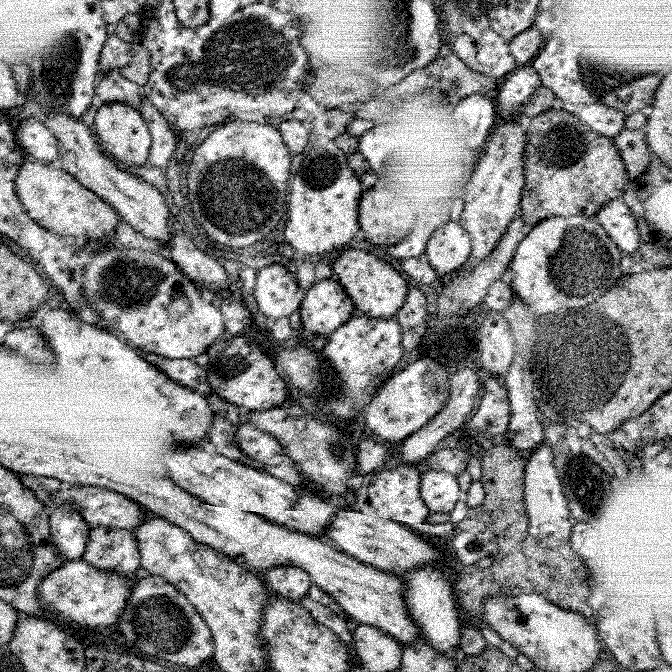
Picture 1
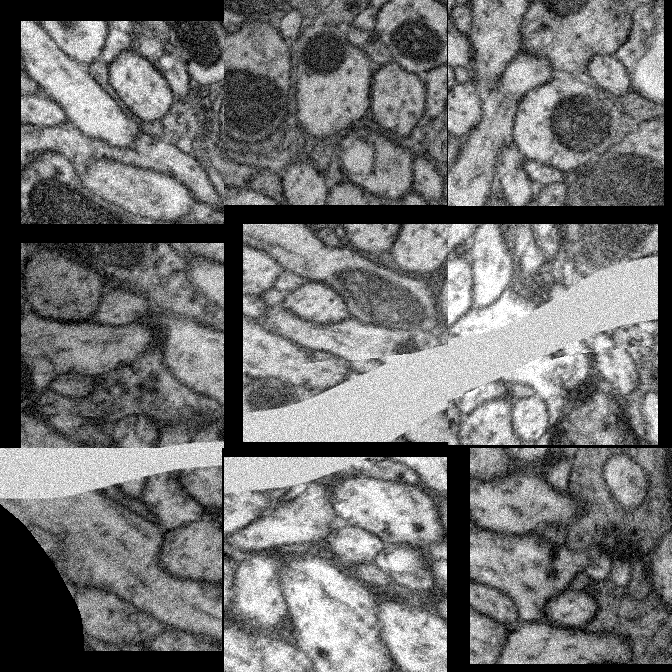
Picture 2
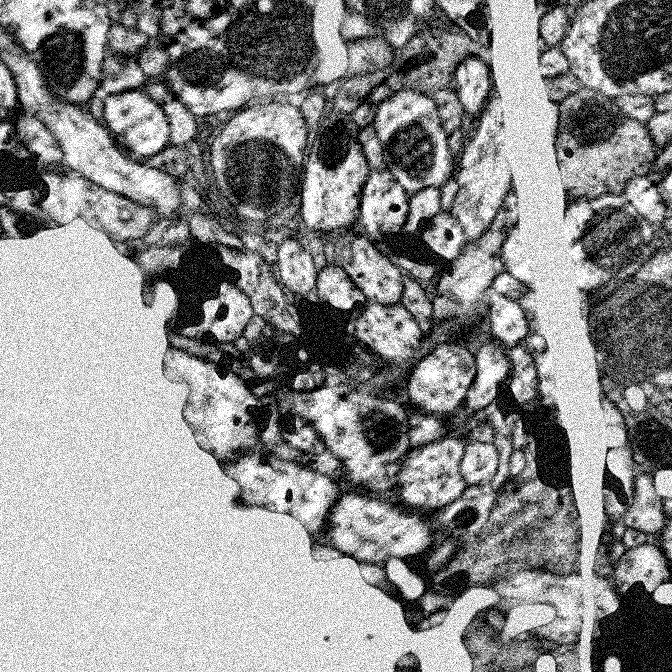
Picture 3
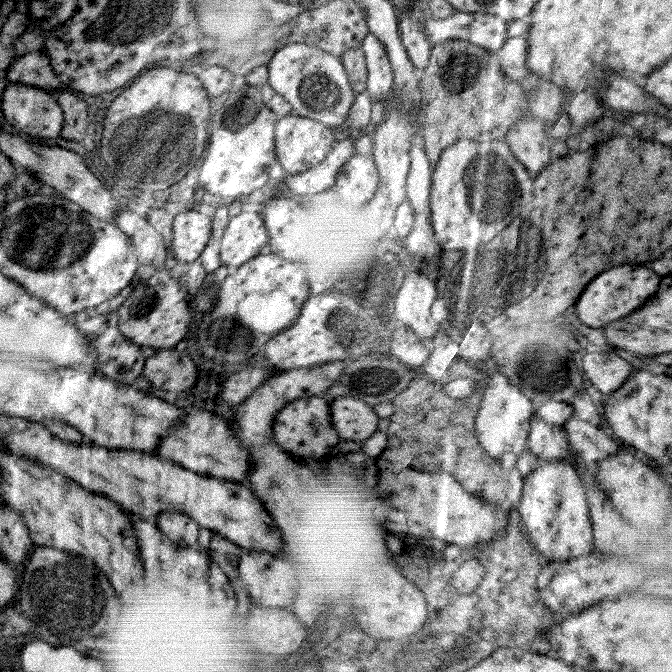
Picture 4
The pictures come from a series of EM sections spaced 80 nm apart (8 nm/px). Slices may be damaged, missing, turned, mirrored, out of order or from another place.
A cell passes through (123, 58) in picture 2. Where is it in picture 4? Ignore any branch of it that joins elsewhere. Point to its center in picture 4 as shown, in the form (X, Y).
(36, 115)

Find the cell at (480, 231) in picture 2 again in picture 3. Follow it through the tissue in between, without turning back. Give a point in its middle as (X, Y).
(493, 365)

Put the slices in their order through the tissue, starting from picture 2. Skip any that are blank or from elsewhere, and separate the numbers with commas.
2, 3, 1, 4

